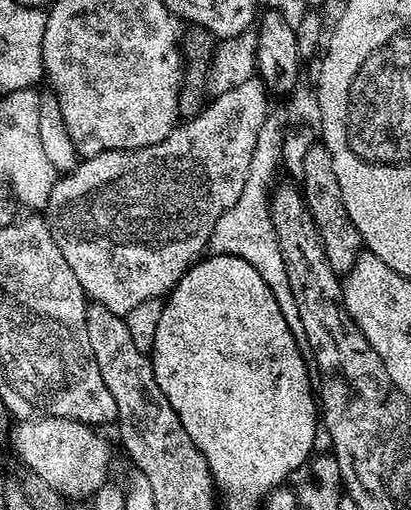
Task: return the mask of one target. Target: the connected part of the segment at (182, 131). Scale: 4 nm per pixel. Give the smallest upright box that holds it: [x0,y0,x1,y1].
[47,78,271,317]

